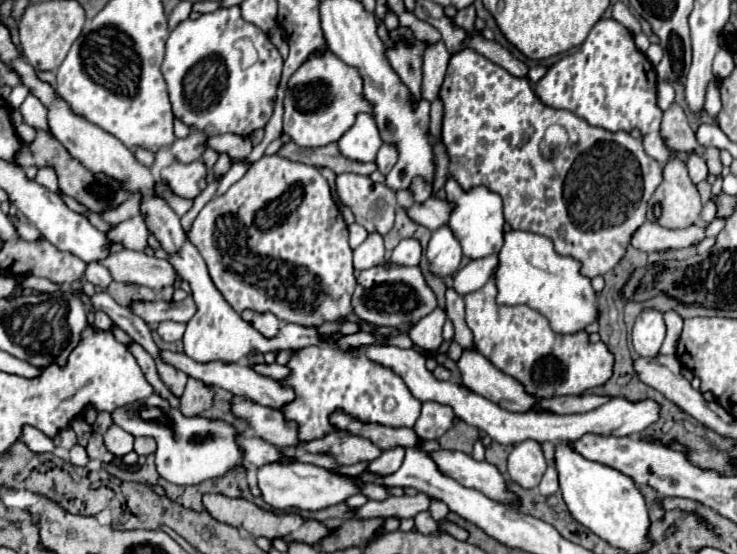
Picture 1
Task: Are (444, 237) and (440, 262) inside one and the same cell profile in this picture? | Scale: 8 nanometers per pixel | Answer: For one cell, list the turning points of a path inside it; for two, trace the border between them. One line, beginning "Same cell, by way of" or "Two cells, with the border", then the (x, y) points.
Same cell, by way of (443, 250)

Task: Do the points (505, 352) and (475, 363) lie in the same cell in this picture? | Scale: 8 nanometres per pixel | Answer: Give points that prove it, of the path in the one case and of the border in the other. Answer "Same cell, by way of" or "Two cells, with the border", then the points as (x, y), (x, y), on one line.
Two cells, with the border (474, 348), (481, 355), (489, 359), (499, 371), (503, 371), (504, 374), (521, 383), (529, 395), (533, 395), (533, 397), (538, 399)

